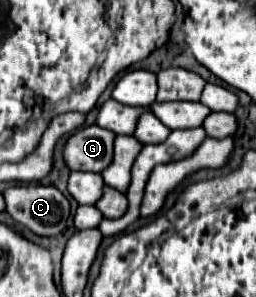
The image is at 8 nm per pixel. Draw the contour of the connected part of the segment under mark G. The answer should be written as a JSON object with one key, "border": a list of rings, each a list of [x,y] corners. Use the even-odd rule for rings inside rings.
{"border":[[[89,126],[71,134],[63,146],[63,160],[69,170],[101,172],[113,160],[113,138],[115,134]]]}

